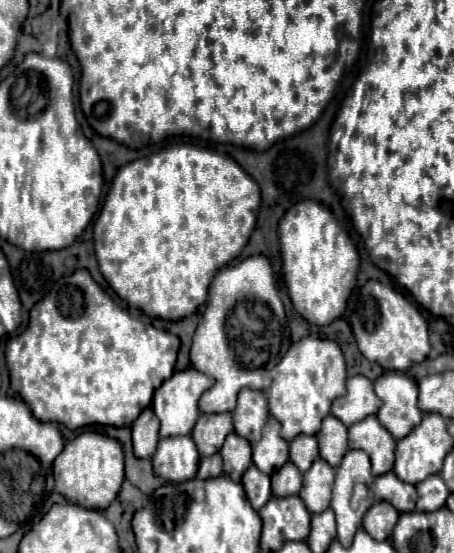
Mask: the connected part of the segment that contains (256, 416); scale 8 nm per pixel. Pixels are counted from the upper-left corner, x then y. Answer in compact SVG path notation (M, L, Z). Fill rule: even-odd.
M243 388L237 398L237 406L233 410L233 424L235 432L243 438L247 438L251 444L259 442L263 426L269 418L267 410L267 398L261 390Z

